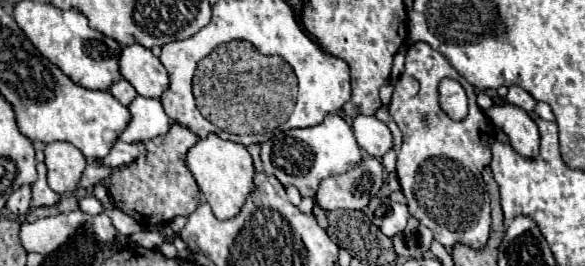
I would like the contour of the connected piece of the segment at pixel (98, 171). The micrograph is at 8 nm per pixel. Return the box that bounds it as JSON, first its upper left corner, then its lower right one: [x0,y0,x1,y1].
[80,160,112,188]

